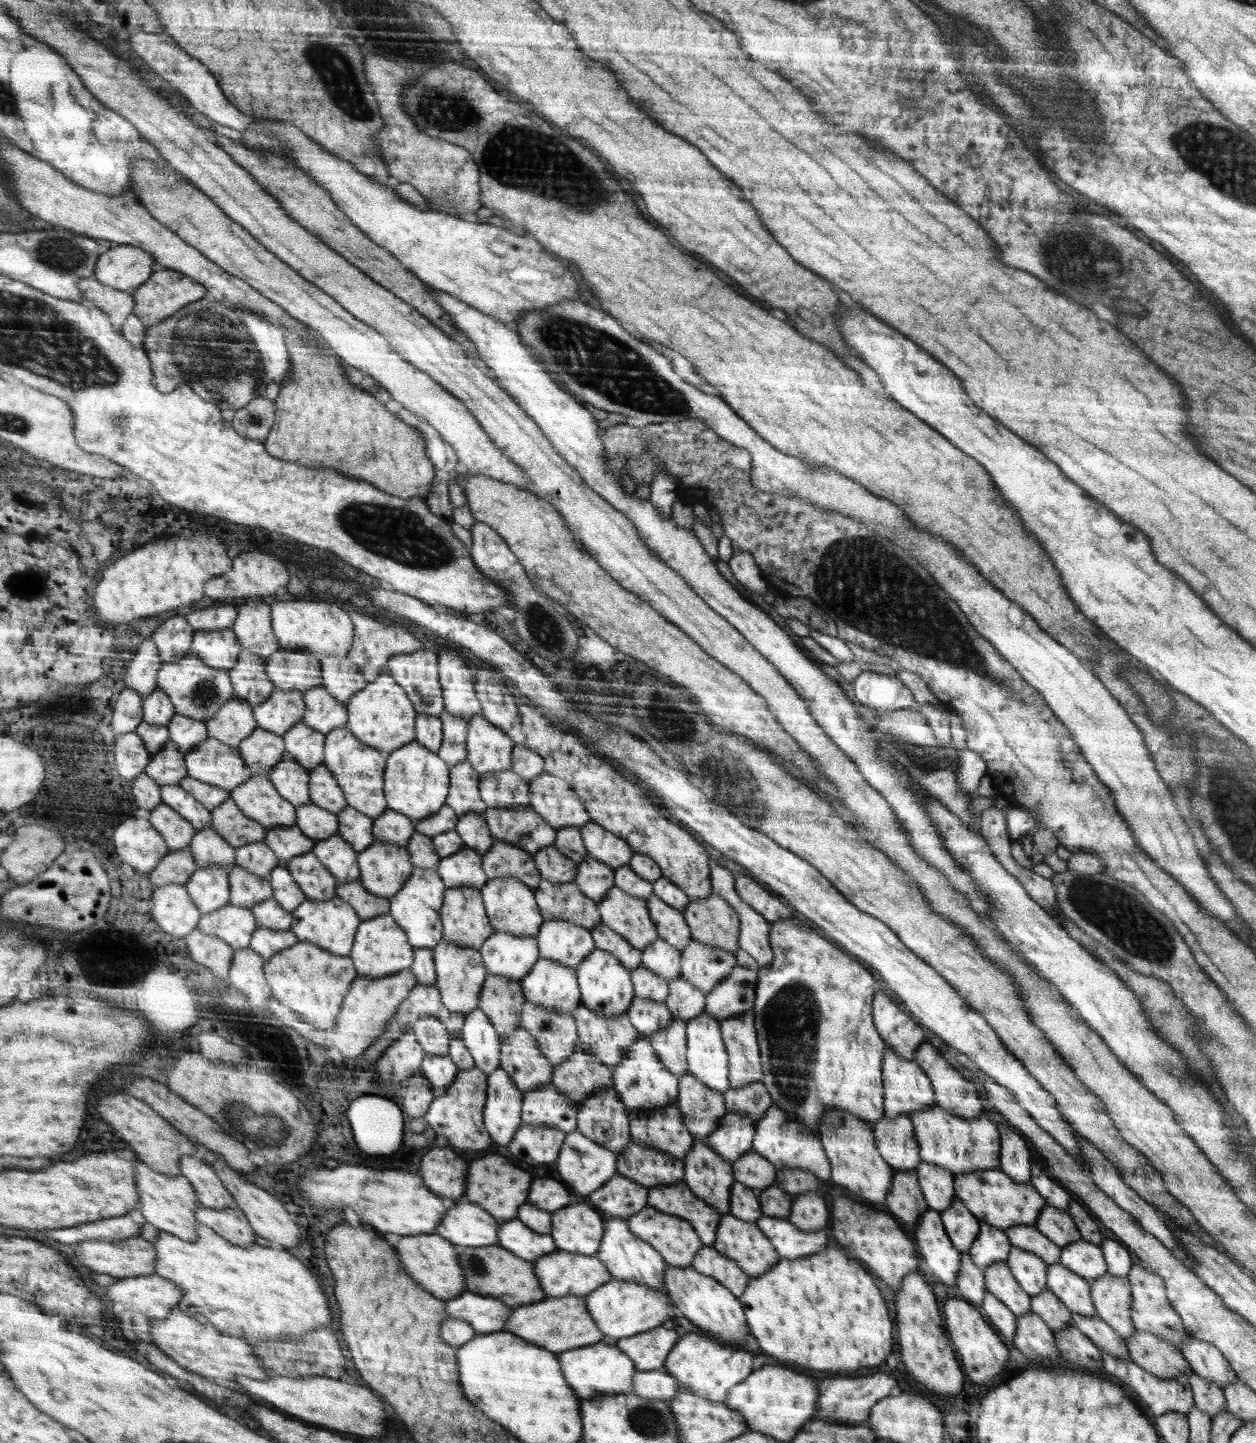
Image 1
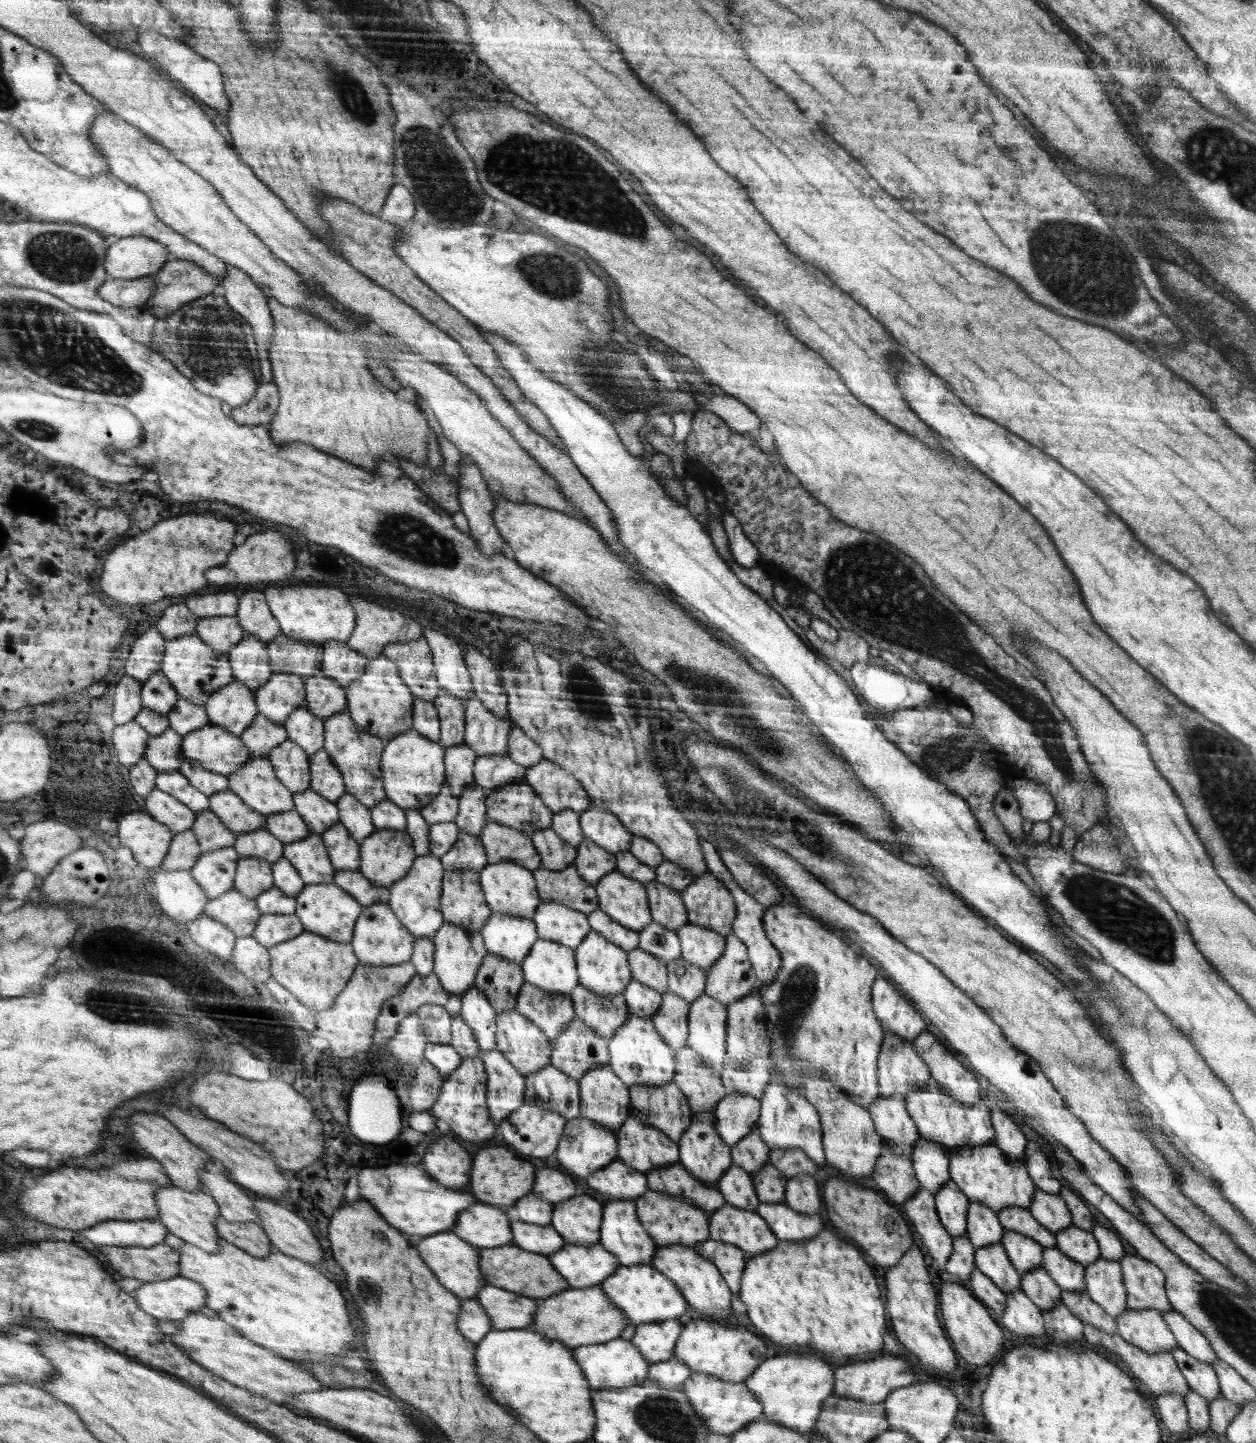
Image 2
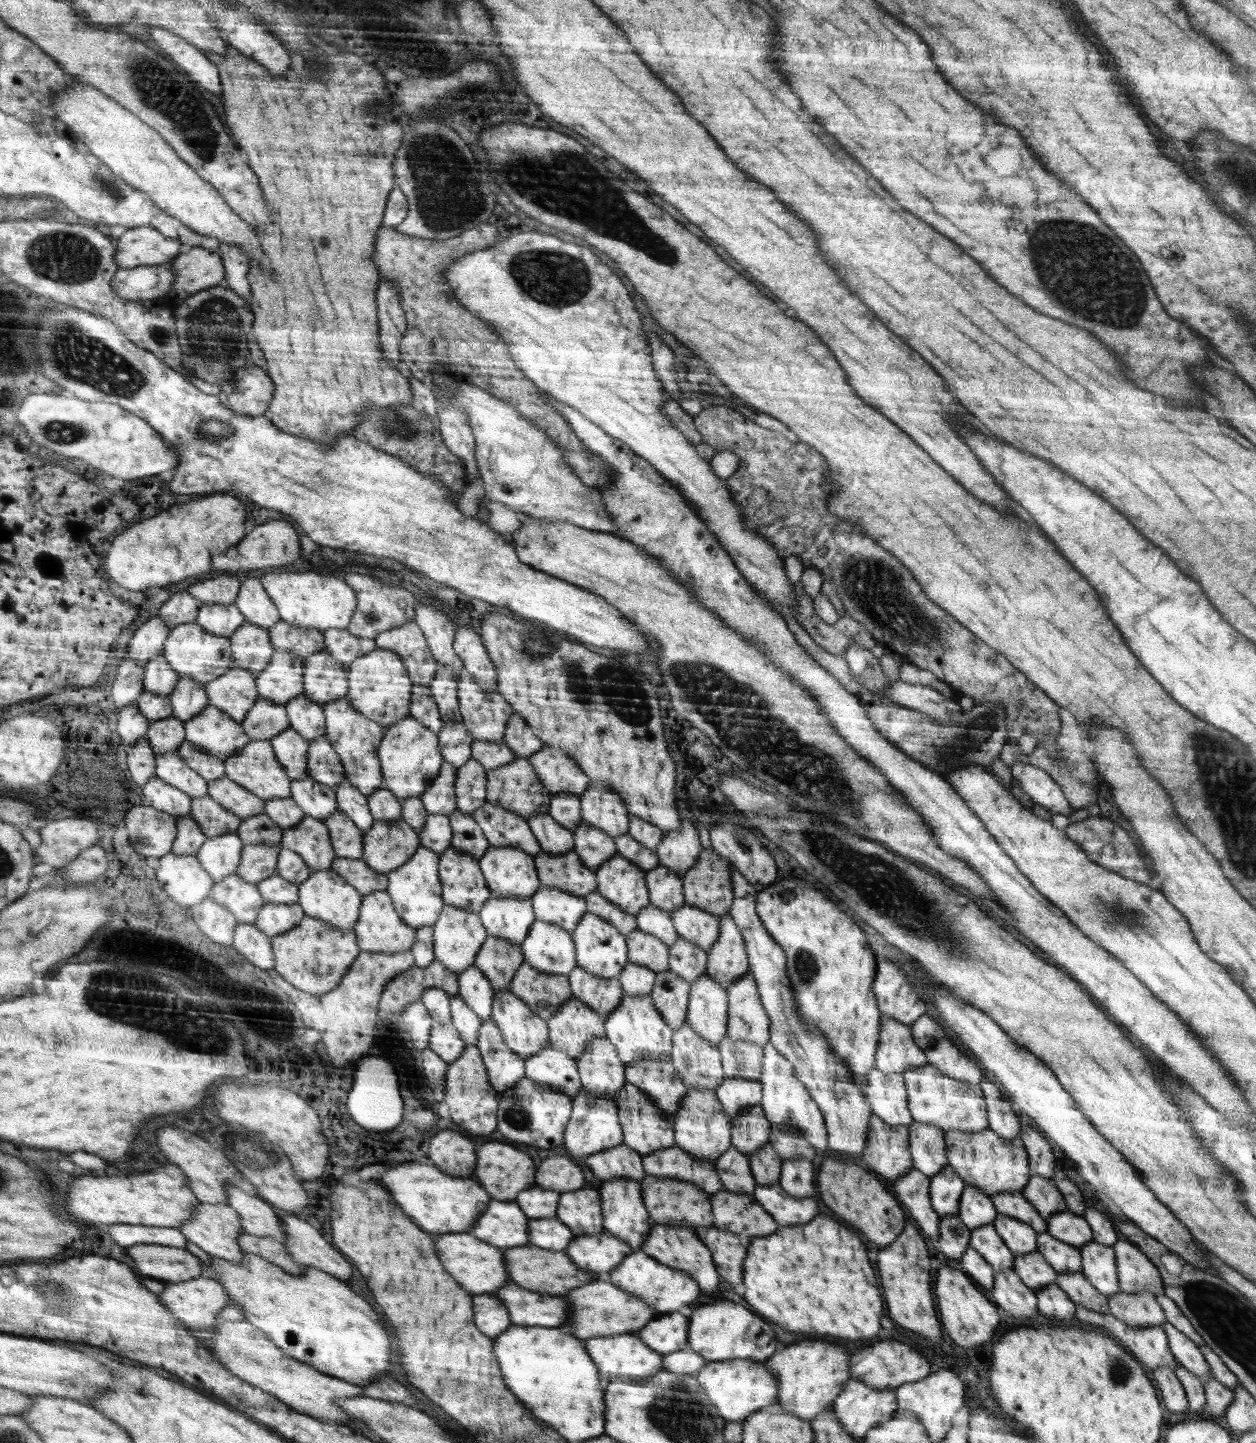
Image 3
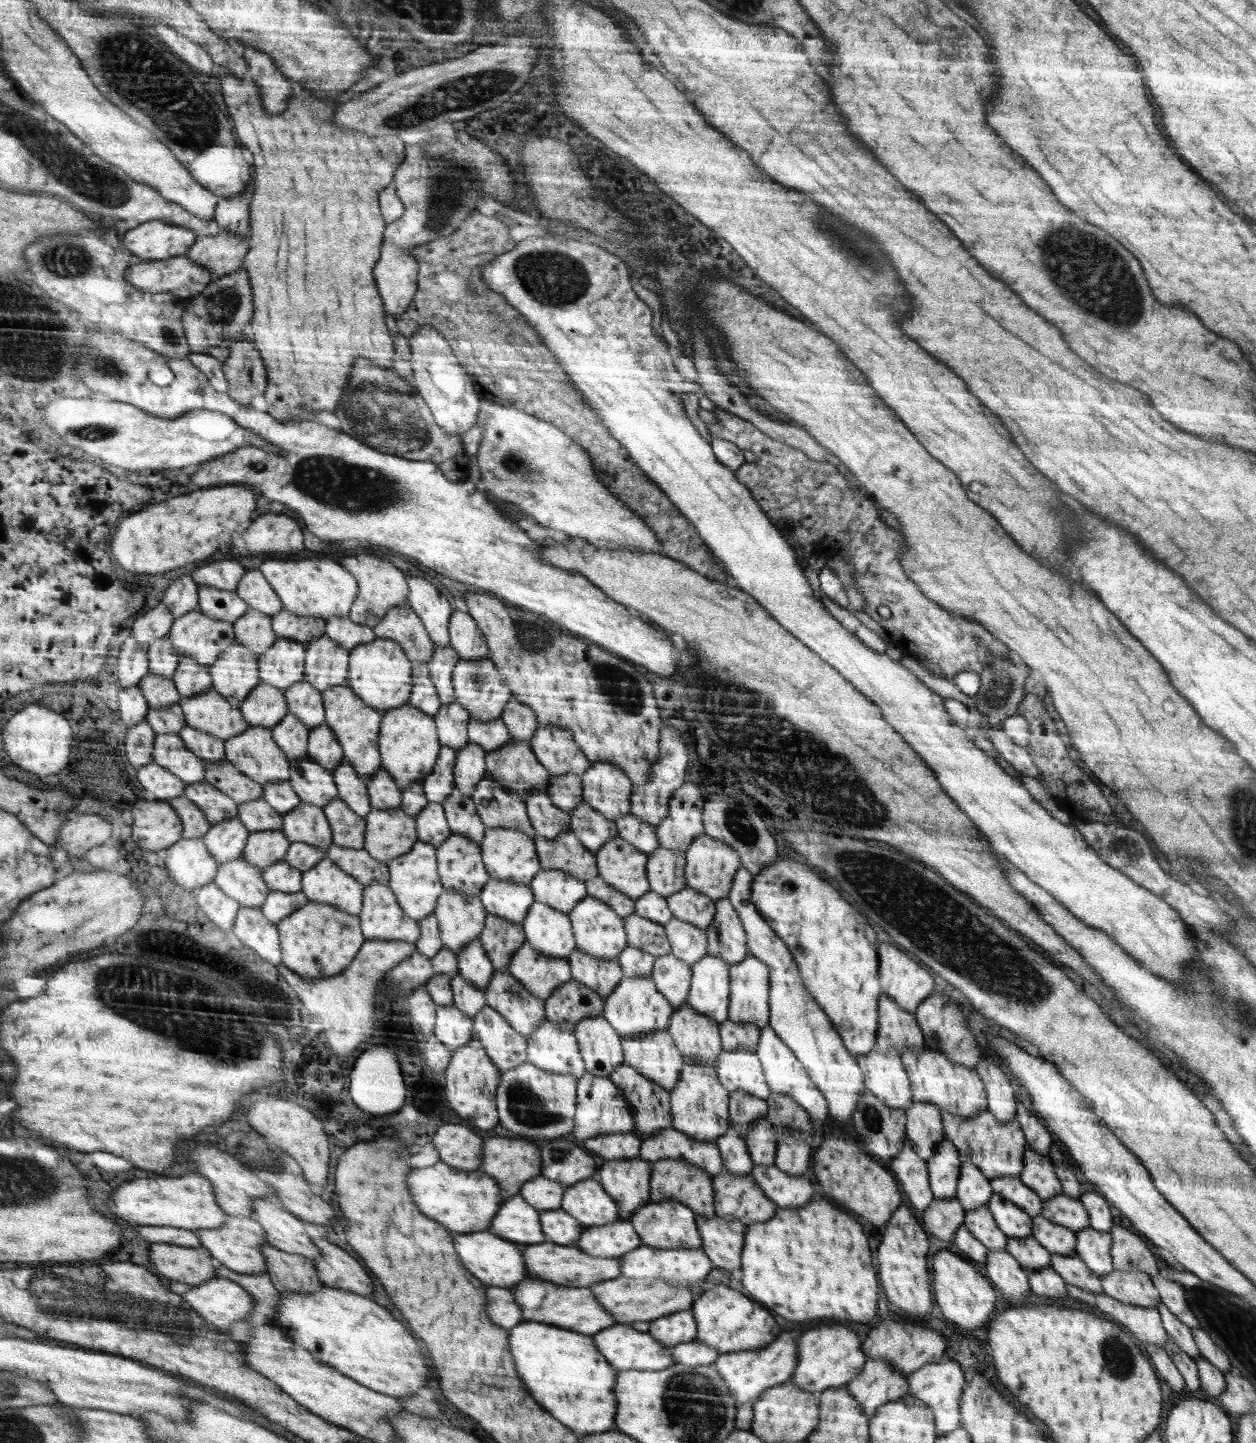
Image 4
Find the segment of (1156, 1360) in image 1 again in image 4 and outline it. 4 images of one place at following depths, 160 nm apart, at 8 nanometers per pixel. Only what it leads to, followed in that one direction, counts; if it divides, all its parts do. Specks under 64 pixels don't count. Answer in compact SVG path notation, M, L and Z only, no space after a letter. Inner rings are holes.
M1112 1269L1111 1273L1101 1276L1100 1279L1103 1291L1116 1302L1142 1308L1161 1306L1159 1290L1145 1272Z

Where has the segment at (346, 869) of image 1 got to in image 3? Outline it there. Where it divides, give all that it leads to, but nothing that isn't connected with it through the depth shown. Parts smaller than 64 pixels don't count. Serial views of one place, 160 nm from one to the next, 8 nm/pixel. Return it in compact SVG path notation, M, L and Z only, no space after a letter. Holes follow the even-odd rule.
M336 809L325 819L330 832L331 843L334 844L336 858L350 858L358 860L363 858L363 834L359 827L348 818L340 809Z

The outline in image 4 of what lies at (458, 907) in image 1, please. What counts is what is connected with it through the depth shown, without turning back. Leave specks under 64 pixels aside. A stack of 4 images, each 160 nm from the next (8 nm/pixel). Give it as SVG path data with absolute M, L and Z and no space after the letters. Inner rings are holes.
M453 833L437 847L436 857L440 882L446 890L456 890L458 894L476 898L480 896L484 884L490 881L490 875L482 862L481 846L470 838Z

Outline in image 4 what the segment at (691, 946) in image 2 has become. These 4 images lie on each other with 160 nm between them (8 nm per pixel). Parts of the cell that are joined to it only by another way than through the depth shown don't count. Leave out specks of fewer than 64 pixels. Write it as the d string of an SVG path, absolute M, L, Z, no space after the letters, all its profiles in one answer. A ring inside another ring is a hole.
M686 888L679 893L672 894L666 900L674 918L689 922L697 929L705 932L708 925L714 922L717 913L715 903L699 891Z

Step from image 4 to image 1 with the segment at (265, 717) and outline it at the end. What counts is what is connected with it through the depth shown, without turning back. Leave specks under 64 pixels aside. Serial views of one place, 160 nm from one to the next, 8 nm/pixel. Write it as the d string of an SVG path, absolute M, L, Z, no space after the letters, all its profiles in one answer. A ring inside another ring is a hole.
M259 726L250 733L250 736L240 741L238 748L252 775L270 774L286 754L283 737Z

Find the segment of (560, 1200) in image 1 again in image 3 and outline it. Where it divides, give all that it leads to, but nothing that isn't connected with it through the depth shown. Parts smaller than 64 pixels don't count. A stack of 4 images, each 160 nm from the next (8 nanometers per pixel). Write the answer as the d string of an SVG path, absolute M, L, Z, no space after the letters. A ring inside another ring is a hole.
M556 1155L540 1160L537 1185L559 1193L572 1192L582 1188L584 1174L578 1166L578 1160L570 1160L570 1156Z

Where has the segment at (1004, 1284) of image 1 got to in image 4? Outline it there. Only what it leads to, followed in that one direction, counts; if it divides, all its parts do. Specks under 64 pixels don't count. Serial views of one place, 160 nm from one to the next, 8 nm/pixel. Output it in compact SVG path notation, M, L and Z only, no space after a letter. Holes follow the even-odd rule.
M987 1206L967 1211L963 1226L989 1251L1003 1252L1007 1248L1008 1237L998 1228Z

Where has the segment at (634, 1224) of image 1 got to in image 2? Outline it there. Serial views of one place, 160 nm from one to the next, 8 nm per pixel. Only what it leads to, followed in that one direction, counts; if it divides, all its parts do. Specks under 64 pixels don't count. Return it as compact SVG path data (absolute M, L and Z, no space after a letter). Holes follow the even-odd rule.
M648 1188L647 1192L635 1201L635 1205L640 1222L646 1227L648 1234L655 1239L659 1248L668 1245L692 1247L710 1238L710 1218L705 1210L693 1205L685 1198L656 1192Z

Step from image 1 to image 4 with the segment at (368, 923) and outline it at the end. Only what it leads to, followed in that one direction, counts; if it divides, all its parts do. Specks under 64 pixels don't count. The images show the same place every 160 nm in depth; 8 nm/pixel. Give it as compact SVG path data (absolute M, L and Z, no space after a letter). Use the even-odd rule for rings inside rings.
M387 883L367 884L362 912L358 915L366 940L415 943L419 939L418 921L406 915Z

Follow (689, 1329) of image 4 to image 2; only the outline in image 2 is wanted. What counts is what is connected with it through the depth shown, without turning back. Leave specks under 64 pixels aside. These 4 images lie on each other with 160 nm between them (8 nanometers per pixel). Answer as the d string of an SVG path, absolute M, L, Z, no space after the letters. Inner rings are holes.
M678 1319L637 1326L631 1341L649 1364L658 1364L674 1356L684 1328Z

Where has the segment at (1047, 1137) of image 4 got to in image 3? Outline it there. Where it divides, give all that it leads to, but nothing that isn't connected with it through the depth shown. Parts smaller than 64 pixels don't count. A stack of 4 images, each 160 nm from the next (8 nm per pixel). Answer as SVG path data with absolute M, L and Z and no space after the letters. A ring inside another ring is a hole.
M1023 1124L1019 1137L1026 1152L1030 1155L1032 1172L1038 1176L1052 1179L1058 1166L1058 1160L1052 1154L1048 1141L1038 1131Z

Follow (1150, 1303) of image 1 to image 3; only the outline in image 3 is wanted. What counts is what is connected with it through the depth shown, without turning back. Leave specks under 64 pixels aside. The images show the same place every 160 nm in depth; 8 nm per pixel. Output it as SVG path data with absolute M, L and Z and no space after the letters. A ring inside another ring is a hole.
M1119 1238L1113 1246L1119 1290L1125 1293L1148 1291L1153 1295L1166 1292L1158 1267L1142 1254L1130 1240Z

